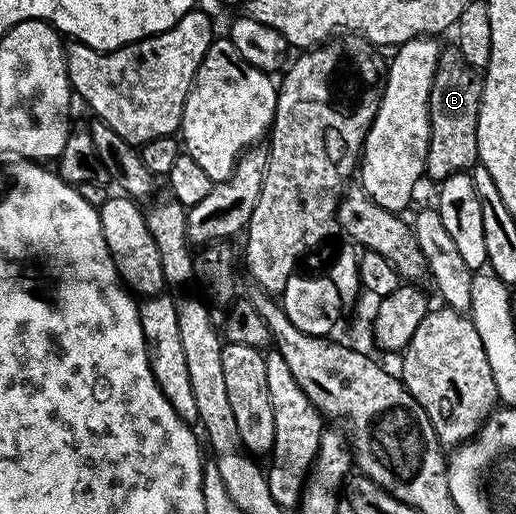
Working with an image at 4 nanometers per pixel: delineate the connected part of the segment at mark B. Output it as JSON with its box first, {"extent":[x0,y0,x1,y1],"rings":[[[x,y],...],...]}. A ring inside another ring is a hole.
{"extent":[425,48,483,184],"rings":[[[456,48],[443,49],[438,56],[430,89],[430,139],[426,153],[425,177],[441,184],[453,174],[469,171],[478,162],[478,117],[482,103],[483,79],[460,56]]]}

